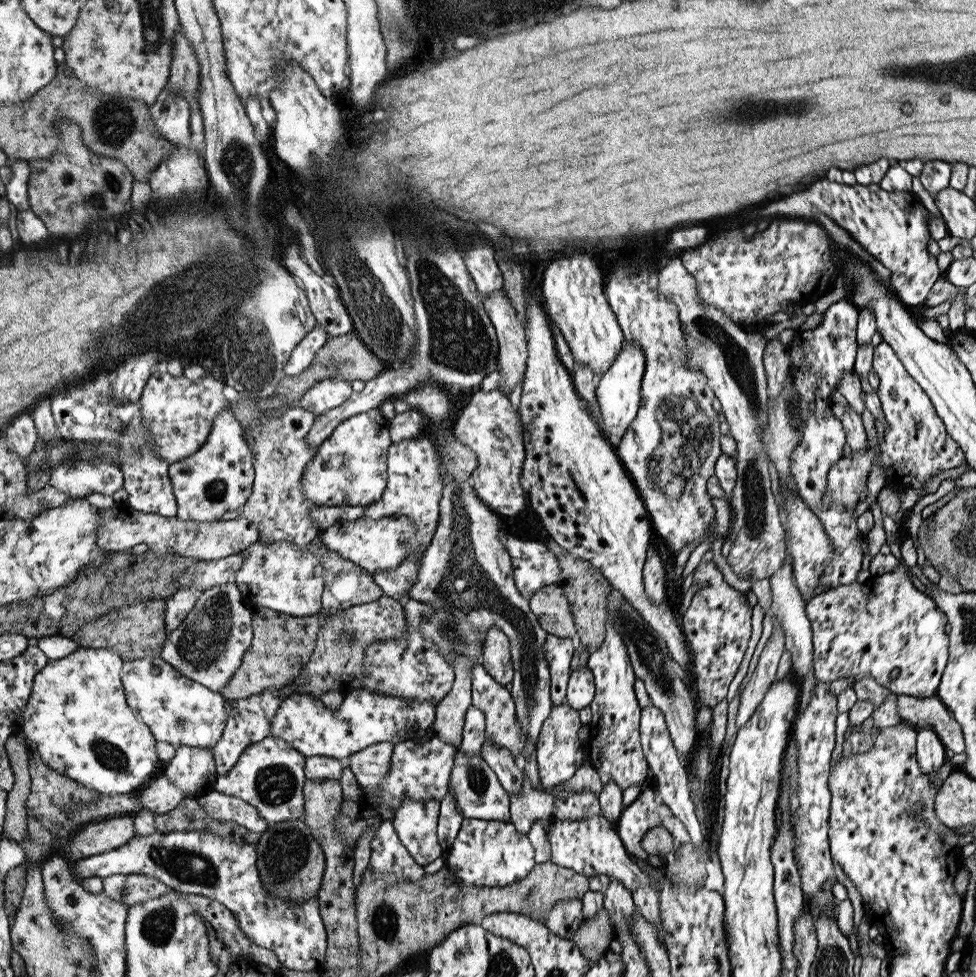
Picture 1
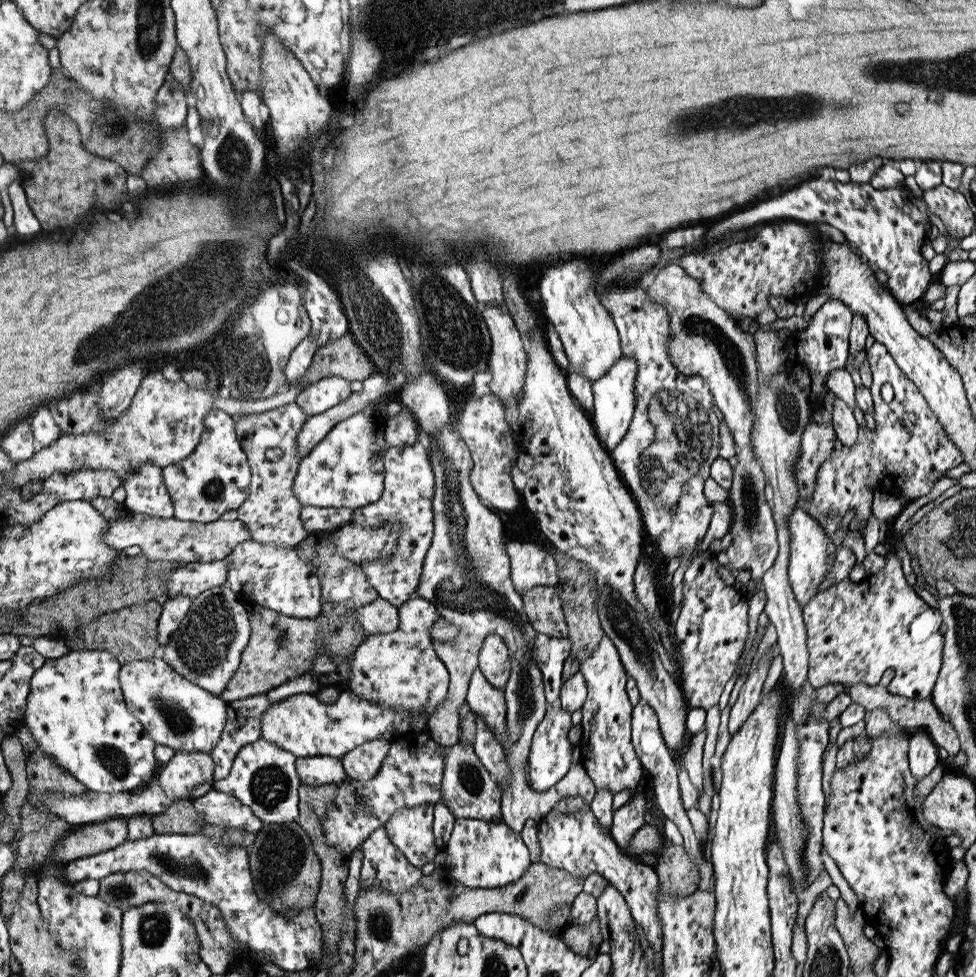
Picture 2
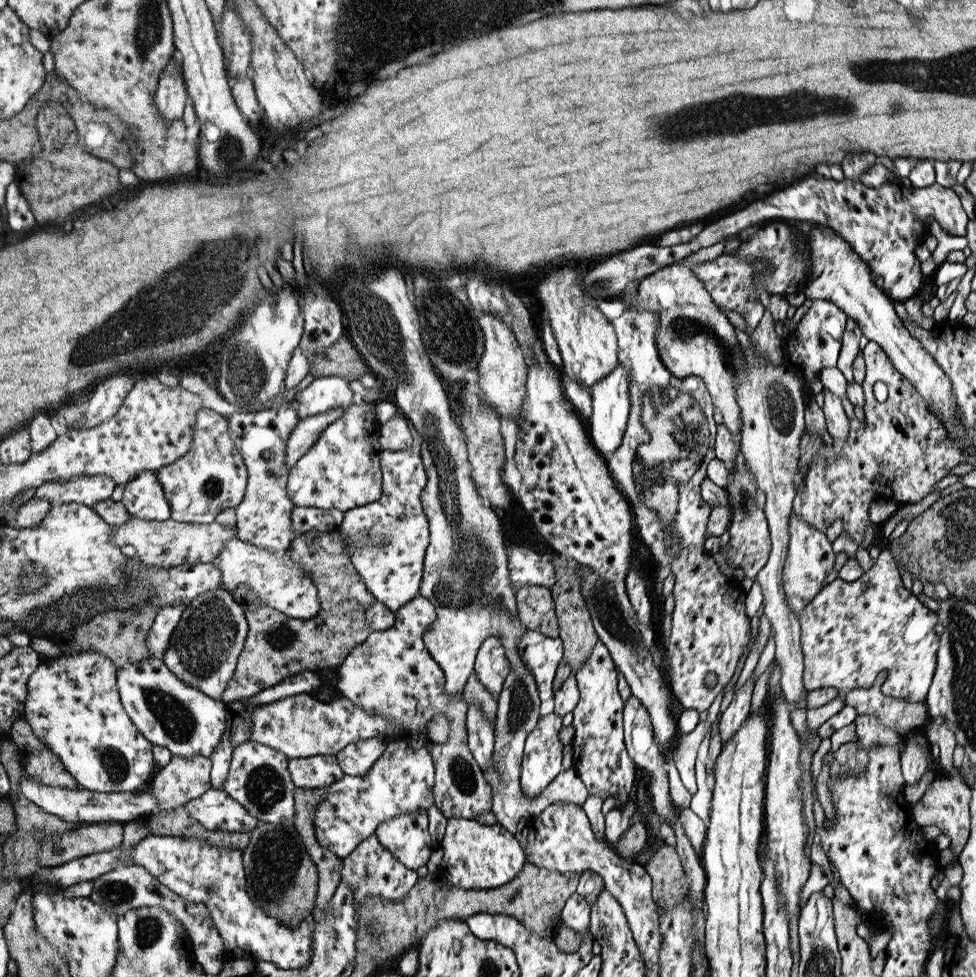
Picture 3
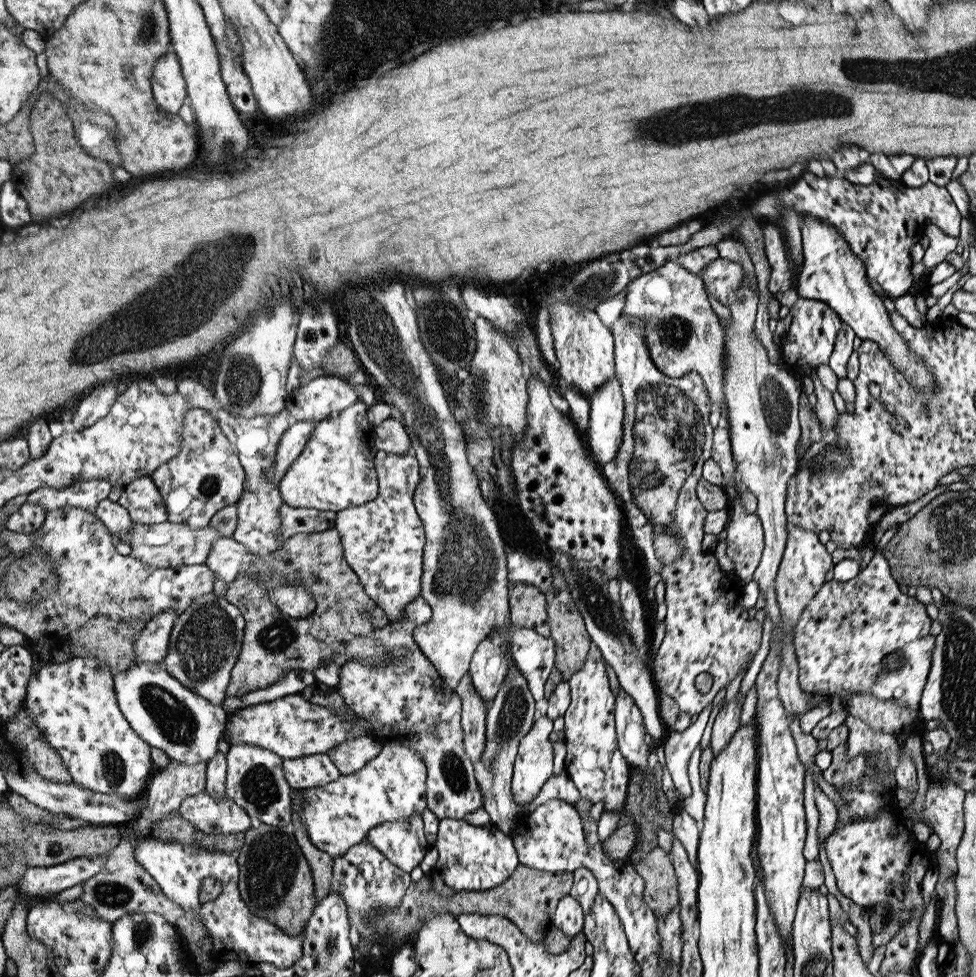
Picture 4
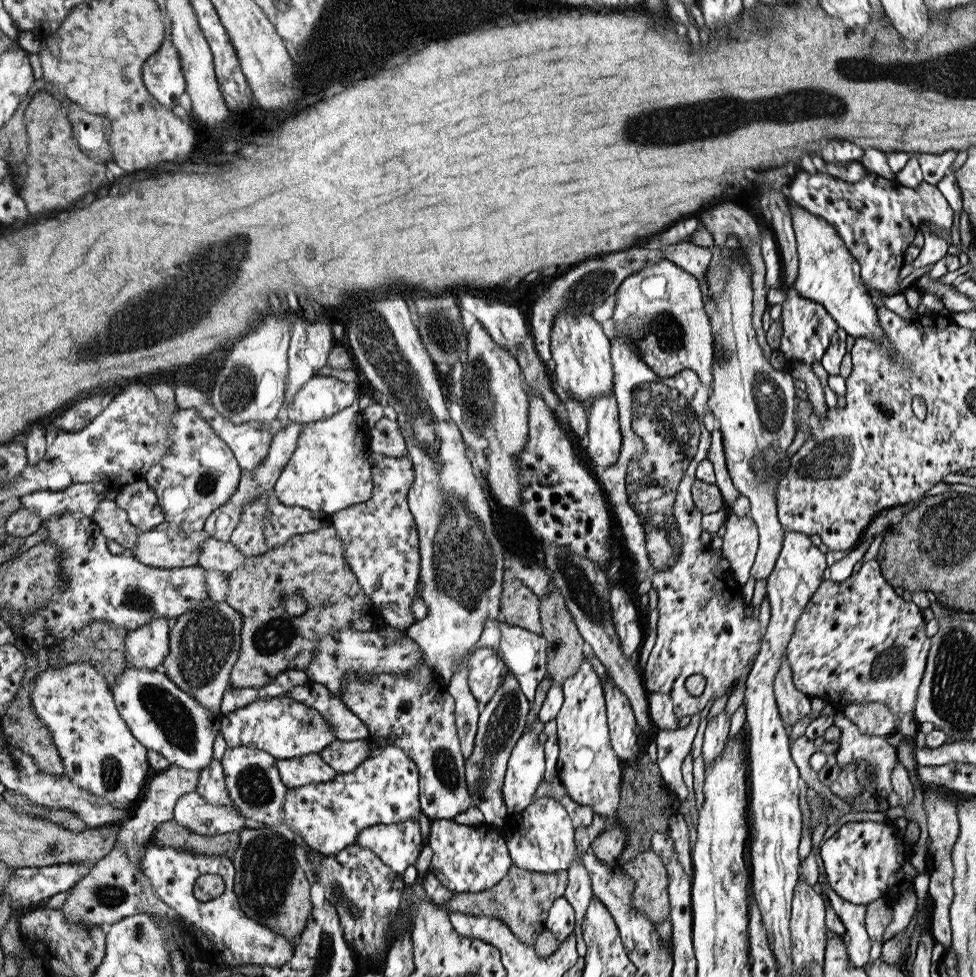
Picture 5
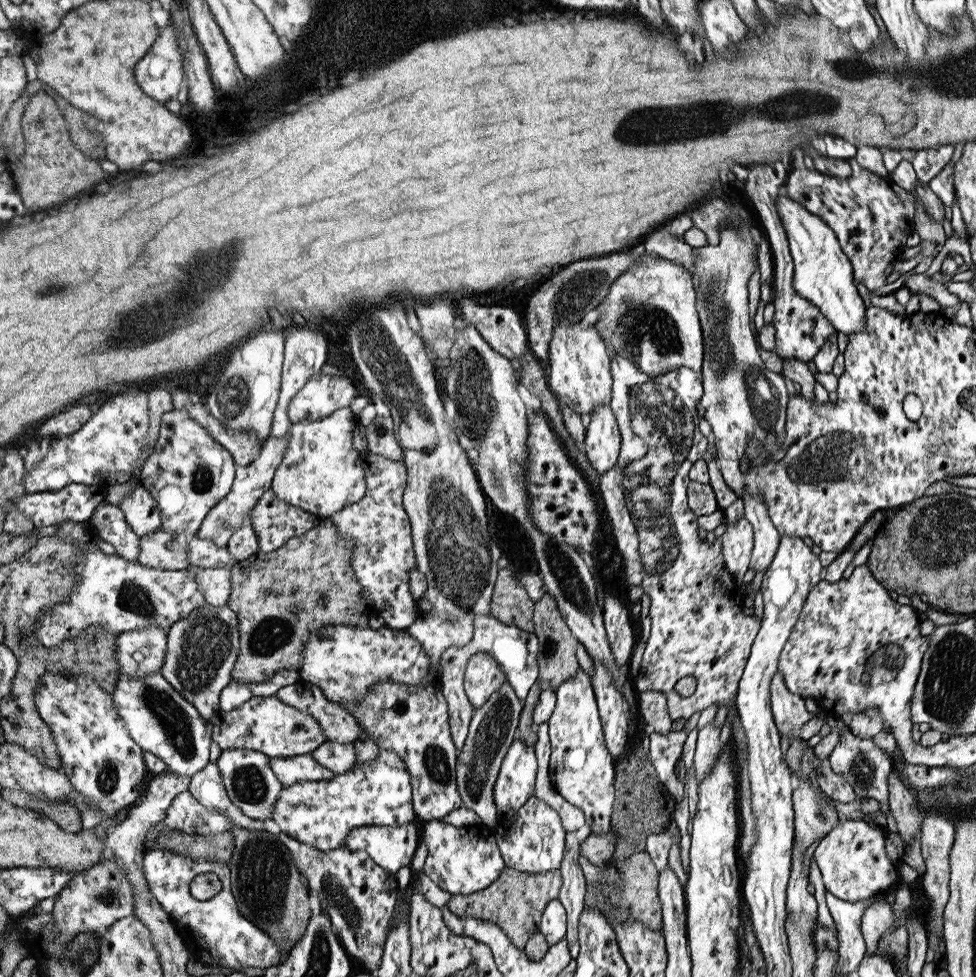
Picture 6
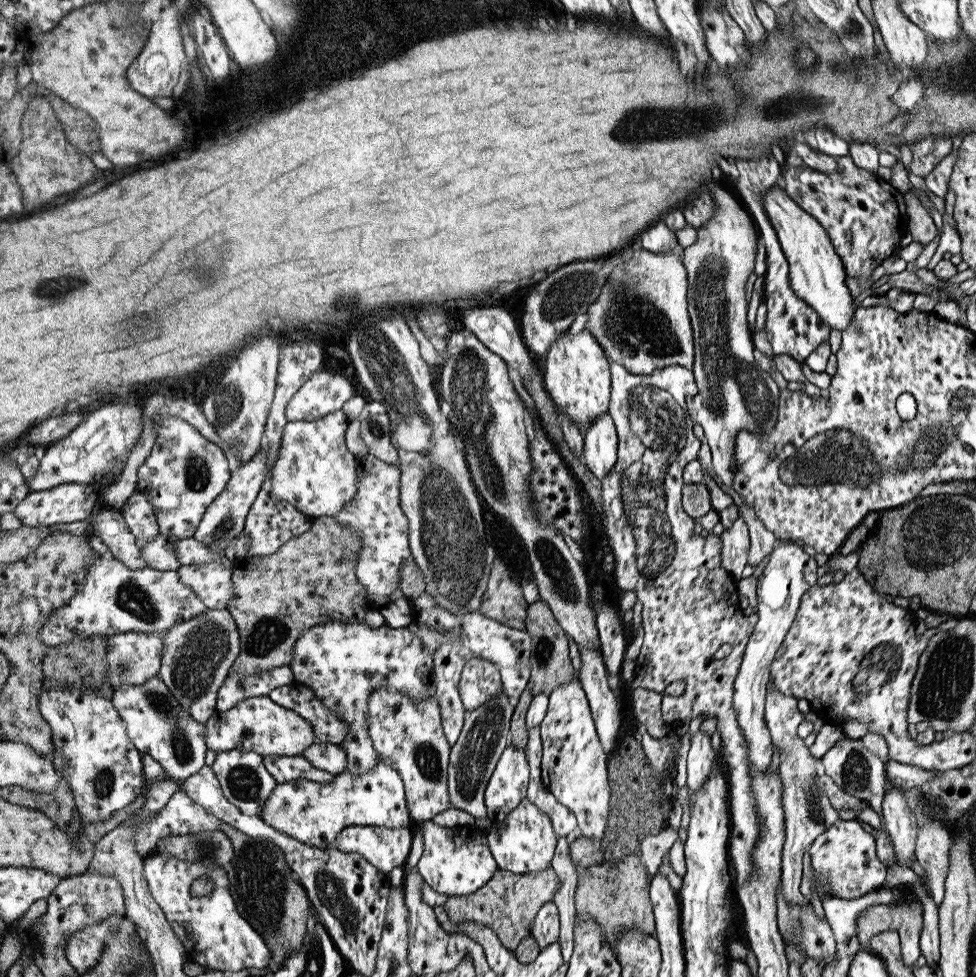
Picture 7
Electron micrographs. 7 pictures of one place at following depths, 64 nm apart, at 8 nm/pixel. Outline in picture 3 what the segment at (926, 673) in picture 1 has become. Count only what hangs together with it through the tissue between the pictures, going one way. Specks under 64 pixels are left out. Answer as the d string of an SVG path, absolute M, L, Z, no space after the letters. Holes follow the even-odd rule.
M881 550L881 554L877 556L875 564L873 564L867 572L863 572L859 580L855 580L855 582L833 580L833 582L829 582L825 588L821 588L821 590L817 592L817 596L801 610L801 614L799 614L797 618L799 618L799 632L801 632L801 638L799 638L799 640L801 640L801 652L803 652L803 664L805 664L805 666L803 666L803 688L805 688L807 692L817 690L817 688L835 688L835 690L839 692L839 696L843 698L847 692L851 692L851 690L855 690L855 688L871 688L875 676L883 670L883 672L887 672L887 678L885 678L885 682L881 684L881 692L883 692L885 696L903 698L903 700L909 702L911 706L915 706L915 704L919 704L919 702L925 700L925 694L927 694L927 690L929 690L929 686L931 686L931 678L933 678L933 672L935 672L935 658L937 658L937 648L939 648L939 636L933 632L933 626L935 626L939 620L937 620L937 616L935 616L933 612L929 612L915 596L911 596L911 594L903 588L903 584L901 584L901 580L899 580L897 566L895 566L895 562L893 562L893 558L889 556L887 550Z

